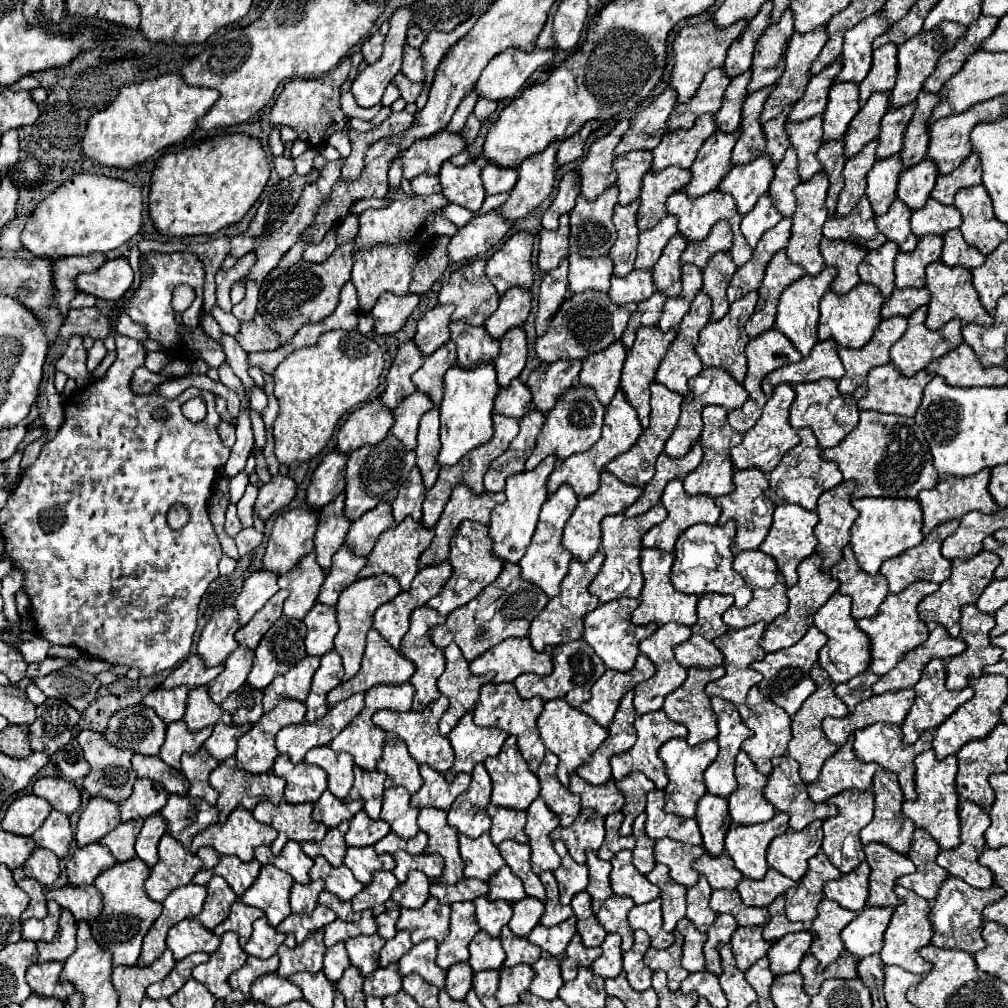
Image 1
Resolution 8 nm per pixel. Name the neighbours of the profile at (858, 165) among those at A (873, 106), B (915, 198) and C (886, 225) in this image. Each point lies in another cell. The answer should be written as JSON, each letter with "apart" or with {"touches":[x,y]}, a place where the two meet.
{"A":{"touches":[862,148]},"B":"apart","C":"apart"}

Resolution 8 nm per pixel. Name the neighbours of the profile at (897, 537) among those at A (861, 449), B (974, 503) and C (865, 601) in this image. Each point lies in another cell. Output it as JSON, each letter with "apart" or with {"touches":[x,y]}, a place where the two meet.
{"A":{"touches":[884,496]},"B":{"touches":[922,515]},"C":{"touches":[858,562]}}

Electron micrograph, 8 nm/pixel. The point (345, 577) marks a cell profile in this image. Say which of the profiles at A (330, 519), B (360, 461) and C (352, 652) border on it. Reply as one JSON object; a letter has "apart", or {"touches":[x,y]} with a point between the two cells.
{"A":{"touches":[333,556]},"B":"apart","C":{"touches":[344,589]}}

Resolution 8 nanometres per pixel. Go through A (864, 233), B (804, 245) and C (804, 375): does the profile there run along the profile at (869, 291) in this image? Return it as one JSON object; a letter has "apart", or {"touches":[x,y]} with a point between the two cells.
{"A":"apart","B":"apart","C":{"touches":[829,338]}}

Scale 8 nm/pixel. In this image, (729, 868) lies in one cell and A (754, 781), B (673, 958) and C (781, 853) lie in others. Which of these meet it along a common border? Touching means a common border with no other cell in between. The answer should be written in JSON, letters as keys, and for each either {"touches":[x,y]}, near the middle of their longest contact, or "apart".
{"A":"apart","B":"apart","C":"apart"}

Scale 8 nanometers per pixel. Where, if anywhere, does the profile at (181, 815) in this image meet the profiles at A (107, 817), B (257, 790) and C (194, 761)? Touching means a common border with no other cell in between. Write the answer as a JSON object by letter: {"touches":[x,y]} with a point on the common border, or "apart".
{"A":"apart","B":{"touches":[218,813]},"C":{"touches":[201,798]}}

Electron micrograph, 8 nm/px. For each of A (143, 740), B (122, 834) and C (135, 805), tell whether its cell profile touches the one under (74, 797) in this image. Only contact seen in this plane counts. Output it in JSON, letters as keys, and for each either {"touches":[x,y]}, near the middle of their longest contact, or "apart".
{"A":"apart","B":"apart","C":"apart"}

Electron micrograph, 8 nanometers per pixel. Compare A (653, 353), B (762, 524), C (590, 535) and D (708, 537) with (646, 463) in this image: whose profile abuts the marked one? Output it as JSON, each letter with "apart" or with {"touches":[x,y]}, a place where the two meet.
{"A":{"touches":[649,403]},"B":"apart","C":{"touches":[621,480]},"D":"apart"}

